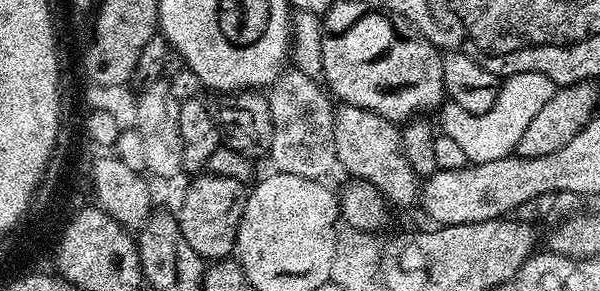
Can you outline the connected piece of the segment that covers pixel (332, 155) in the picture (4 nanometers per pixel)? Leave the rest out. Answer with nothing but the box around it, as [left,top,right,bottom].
[268,71,337,180]

